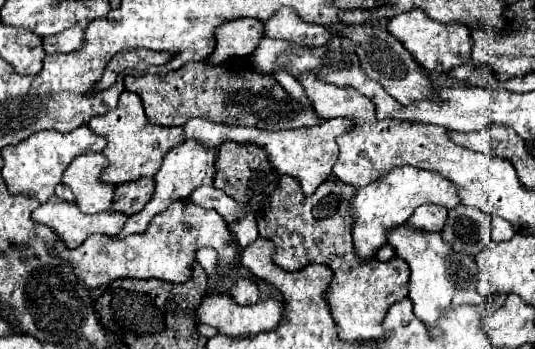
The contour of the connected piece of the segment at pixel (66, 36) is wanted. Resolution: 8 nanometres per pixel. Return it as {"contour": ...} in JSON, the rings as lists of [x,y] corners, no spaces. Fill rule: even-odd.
{"contour":[[[70,26],[70,28],[62,30],[60,34],[44,38],[42,42],[44,42],[44,50],[48,54],[52,54],[52,52],[74,52],[74,50],[80,50],[84,44],[84,28],[82,26]]]}

